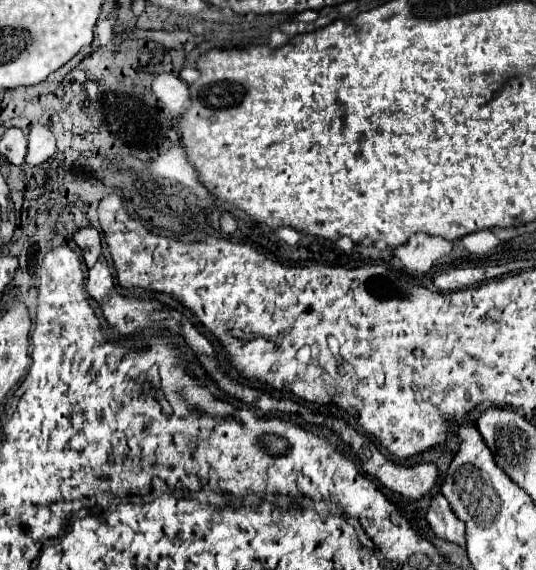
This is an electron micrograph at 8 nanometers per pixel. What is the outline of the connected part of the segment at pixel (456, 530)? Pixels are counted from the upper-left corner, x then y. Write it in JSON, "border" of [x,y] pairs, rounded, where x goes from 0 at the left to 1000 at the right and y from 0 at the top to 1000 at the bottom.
{"border":[[[823,865],[804,875],[804,886],[797,893],[797,914],[812,939],[853,956],[868,956],[868,921],[853,911],[845,889]]]}

